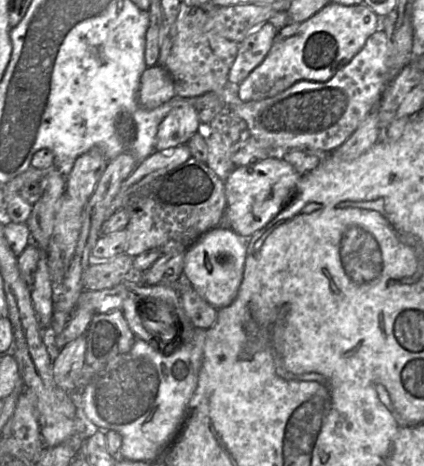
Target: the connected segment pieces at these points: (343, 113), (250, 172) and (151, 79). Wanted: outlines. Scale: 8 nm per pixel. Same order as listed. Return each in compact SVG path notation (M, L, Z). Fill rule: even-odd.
M379 29L368 37L353 59L328 81L302 80L273 97L243 101L237 105L227 106L226 110L245 121L249 136L270 142L278 151L308 149L331 153L354 133L370 113L373 111L379 113L383 93L393 80L392 69L388 67L389 57L391 57L391 43L386 33Z
M281 155L236 167L224 181L226 207L222 225L249 238L286 207L296 192L300 177Z
M159 65L147 67L140 77L138 103L144 109L154 109L172 99L175 94L171 74Z

